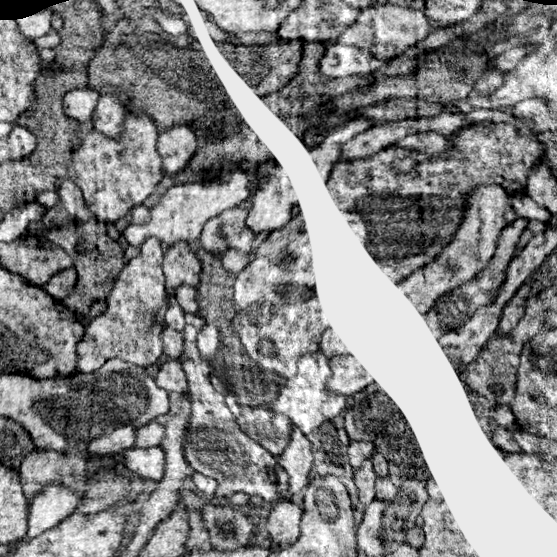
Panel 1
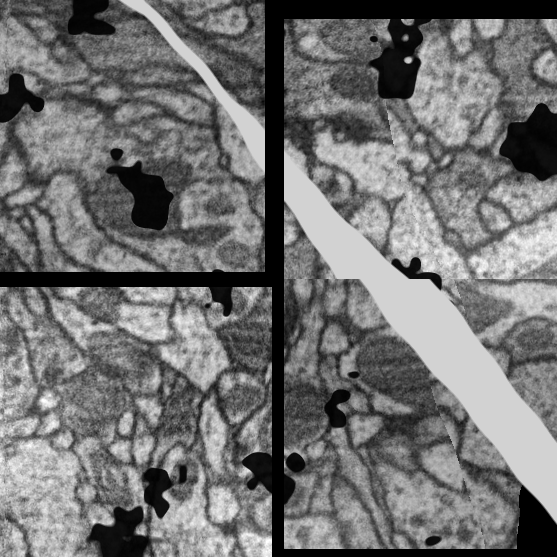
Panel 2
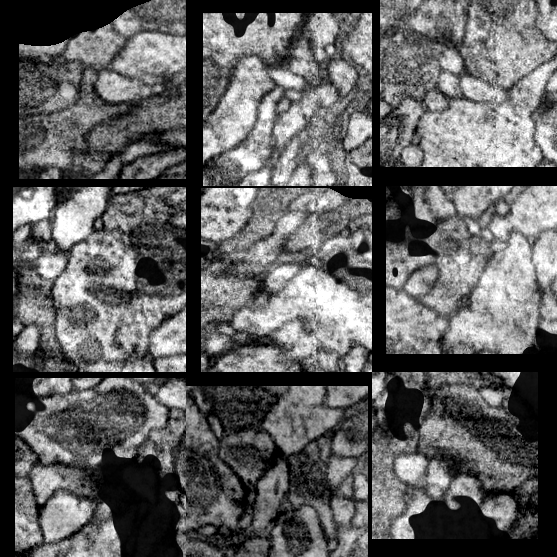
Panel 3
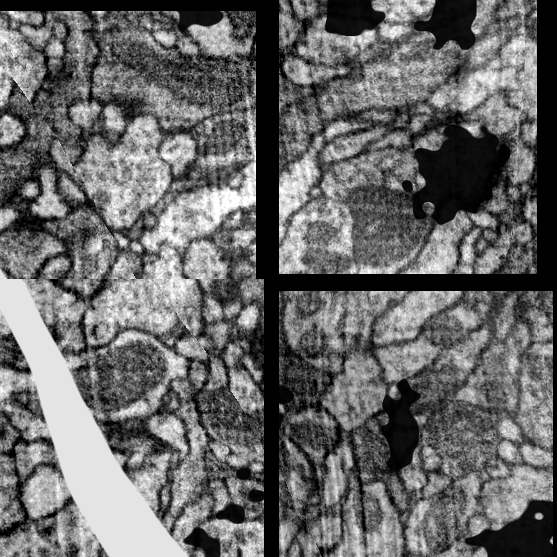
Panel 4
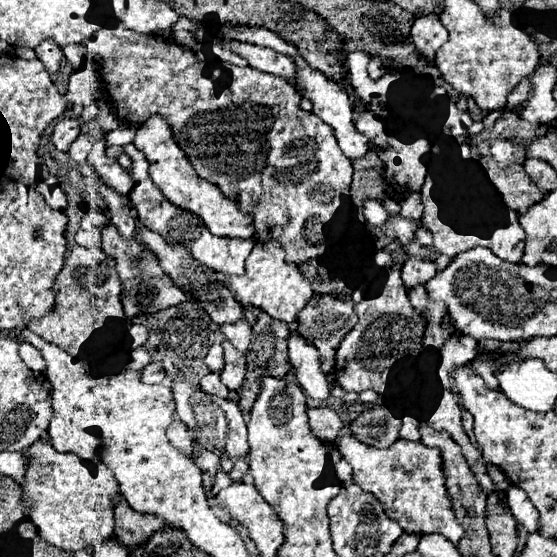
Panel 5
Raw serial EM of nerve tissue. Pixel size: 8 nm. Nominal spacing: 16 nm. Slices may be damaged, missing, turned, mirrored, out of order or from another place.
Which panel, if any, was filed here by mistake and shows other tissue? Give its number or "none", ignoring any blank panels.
none

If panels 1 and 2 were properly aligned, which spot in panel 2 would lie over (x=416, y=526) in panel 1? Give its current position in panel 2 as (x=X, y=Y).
(x=84, y=480)

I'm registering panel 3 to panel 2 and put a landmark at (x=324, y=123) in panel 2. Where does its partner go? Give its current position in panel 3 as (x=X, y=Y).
(x=49, y=172)

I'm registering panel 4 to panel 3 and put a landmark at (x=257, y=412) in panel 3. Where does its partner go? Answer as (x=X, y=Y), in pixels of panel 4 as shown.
(x=315, y=391)

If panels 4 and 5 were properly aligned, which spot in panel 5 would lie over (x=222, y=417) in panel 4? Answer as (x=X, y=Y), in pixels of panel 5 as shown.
(x=398, y=343)

